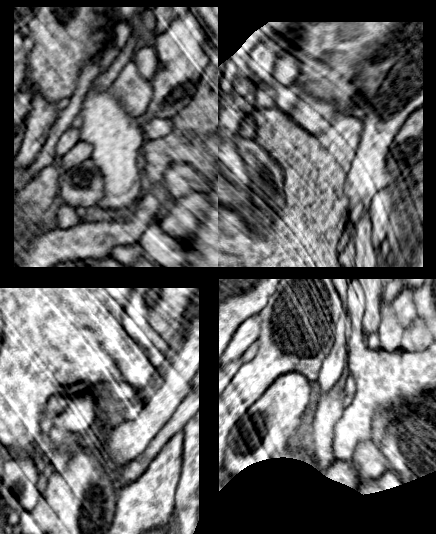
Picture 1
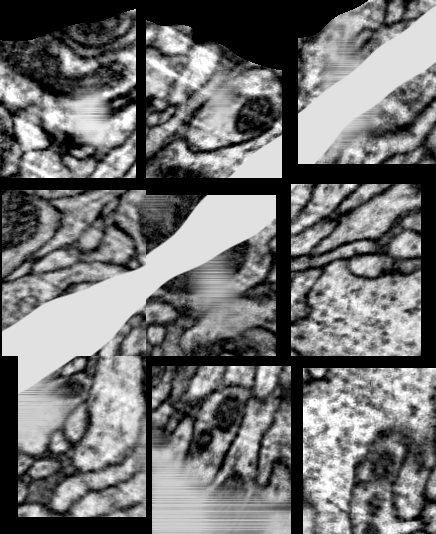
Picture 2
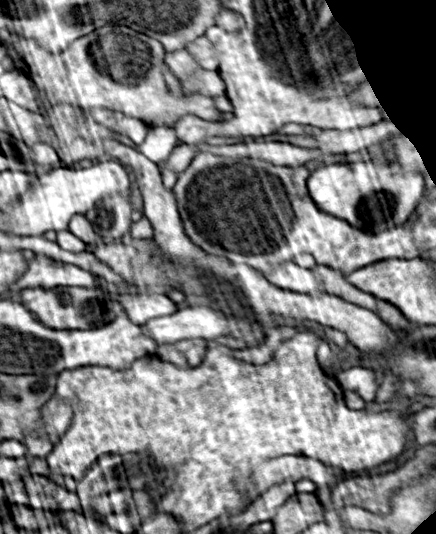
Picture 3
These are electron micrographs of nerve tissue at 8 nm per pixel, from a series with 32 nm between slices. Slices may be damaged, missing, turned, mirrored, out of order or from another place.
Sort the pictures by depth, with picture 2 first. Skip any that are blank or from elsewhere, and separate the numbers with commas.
2, 3, 1

